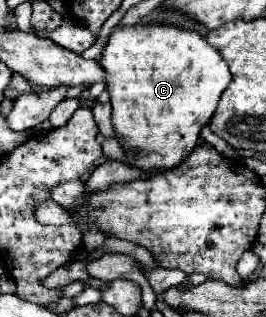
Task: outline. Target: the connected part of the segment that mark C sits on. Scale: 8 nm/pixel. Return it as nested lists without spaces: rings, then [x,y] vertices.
[[[135,24],[127,28],[113,28],[99,64],[107,72],[113,130],[121,148],[129,154],[125,164],[145,172],[175,168],[191,154],[197,146],[201,128],[209,124],[223,90],[231,82],[231,72],[221,54],[215,52],[215,48],[209,46],[197,32],[179,30],[175,26]]]

